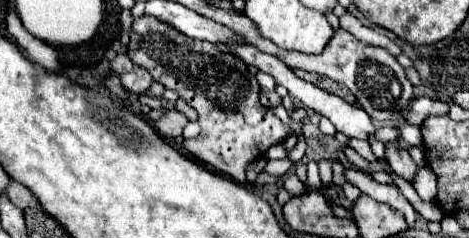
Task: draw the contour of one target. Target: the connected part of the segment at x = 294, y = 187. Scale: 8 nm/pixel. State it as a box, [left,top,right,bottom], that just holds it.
[284,174,306,196]

